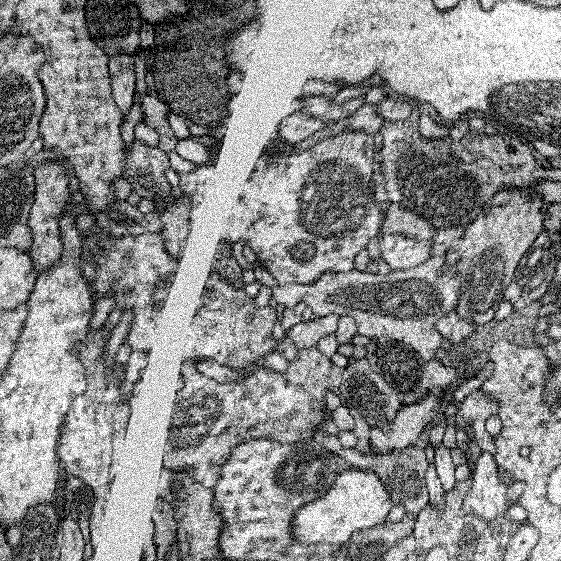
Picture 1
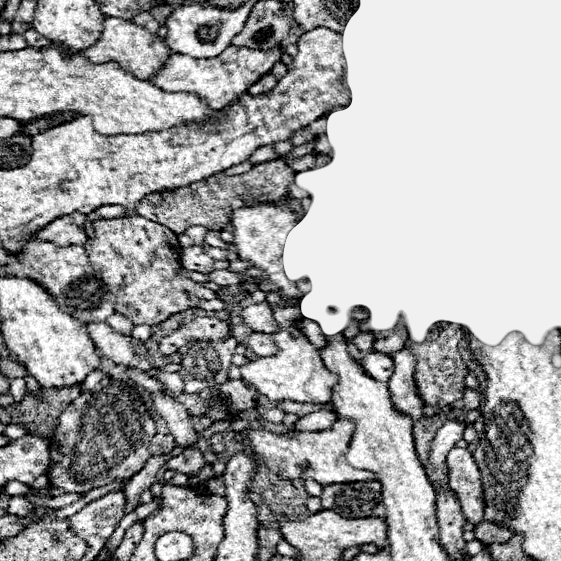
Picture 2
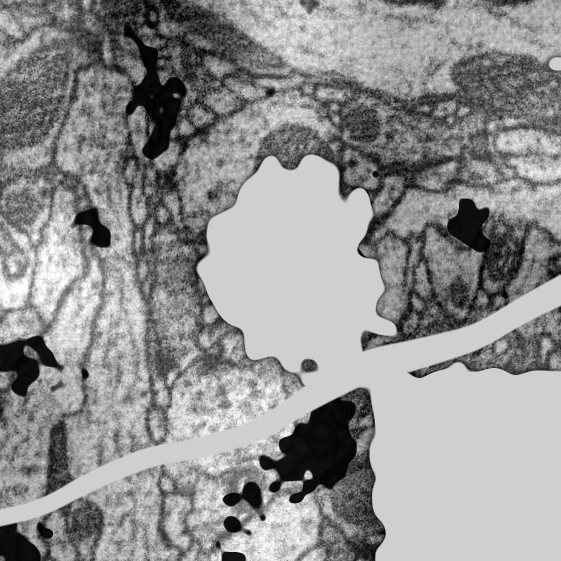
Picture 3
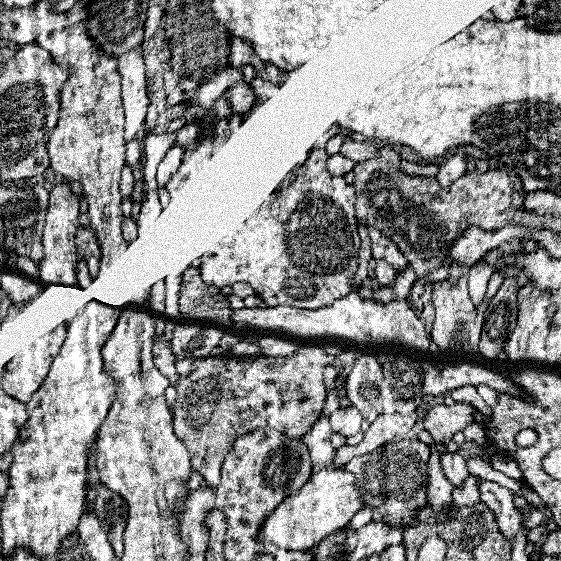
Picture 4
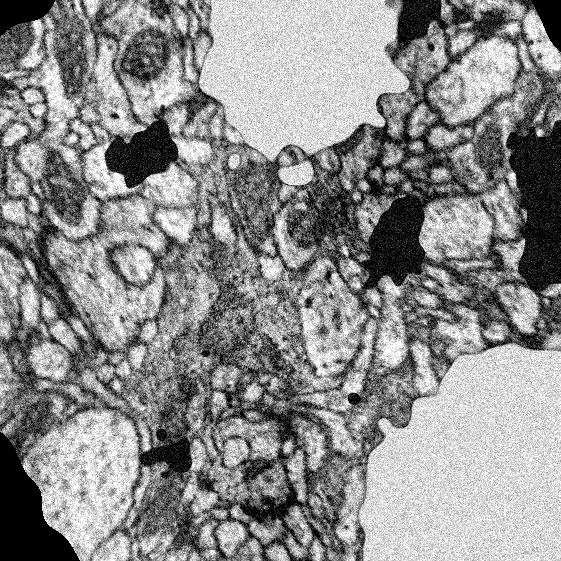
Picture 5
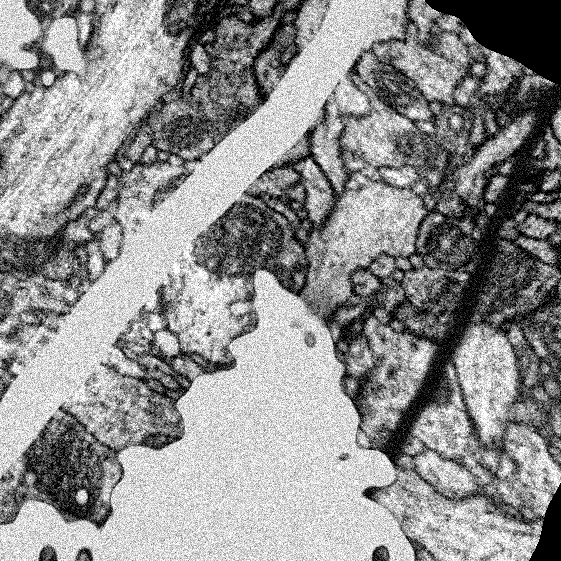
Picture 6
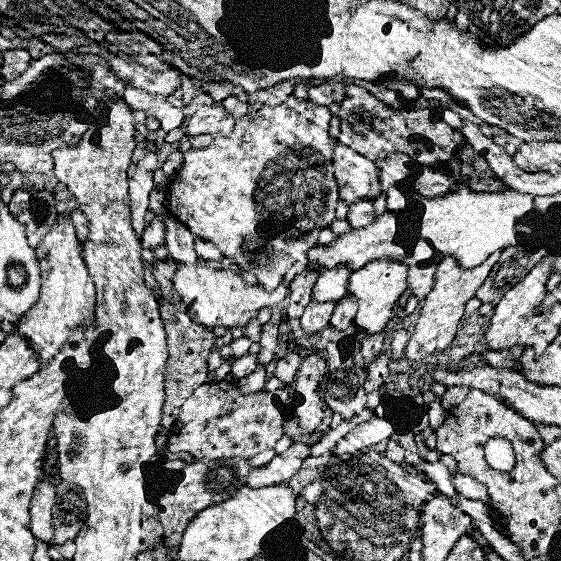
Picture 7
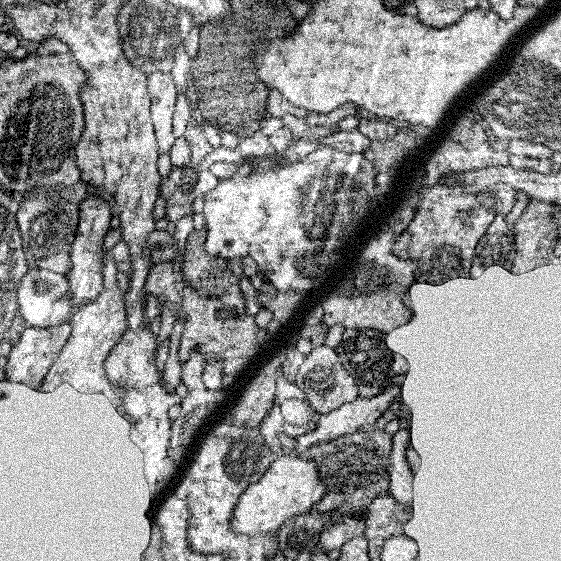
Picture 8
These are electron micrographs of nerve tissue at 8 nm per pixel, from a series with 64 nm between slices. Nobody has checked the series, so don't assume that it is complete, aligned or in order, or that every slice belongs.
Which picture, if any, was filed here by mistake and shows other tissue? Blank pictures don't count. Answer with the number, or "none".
5

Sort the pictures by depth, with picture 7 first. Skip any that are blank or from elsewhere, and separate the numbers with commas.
7, 2, 3, 6, 4, 8, 1

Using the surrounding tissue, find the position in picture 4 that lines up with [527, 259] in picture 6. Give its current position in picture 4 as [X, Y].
[425, 491]

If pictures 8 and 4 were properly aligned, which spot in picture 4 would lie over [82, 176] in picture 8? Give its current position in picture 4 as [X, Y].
[54, 161]

